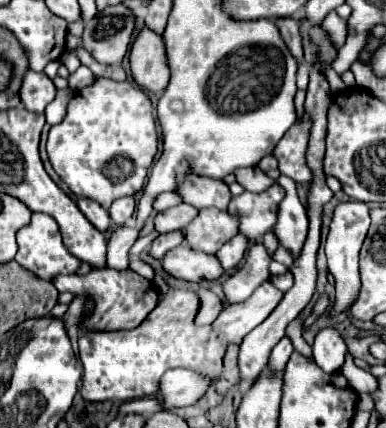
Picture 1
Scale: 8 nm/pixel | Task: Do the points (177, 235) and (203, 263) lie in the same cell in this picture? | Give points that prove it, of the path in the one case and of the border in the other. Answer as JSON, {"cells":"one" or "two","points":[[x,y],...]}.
{"cells":"two","points":[[161,261],[161,259],[164,258],[164,256],[168,253],[168,250],[172,250],[172,248],[175,248],[176,246],[183,244],[185,241]]}

